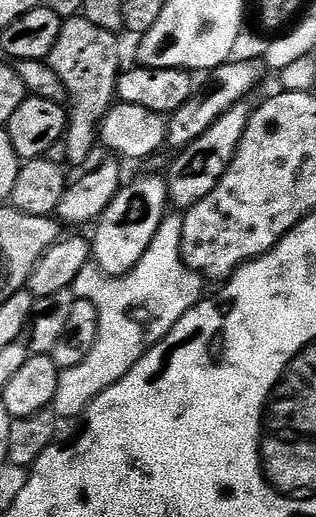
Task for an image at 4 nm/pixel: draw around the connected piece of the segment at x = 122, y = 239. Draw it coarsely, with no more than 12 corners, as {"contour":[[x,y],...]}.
{"contour":[[162,175],[120,187],[90,237],[94,267],[123,276],[168,215]]}

